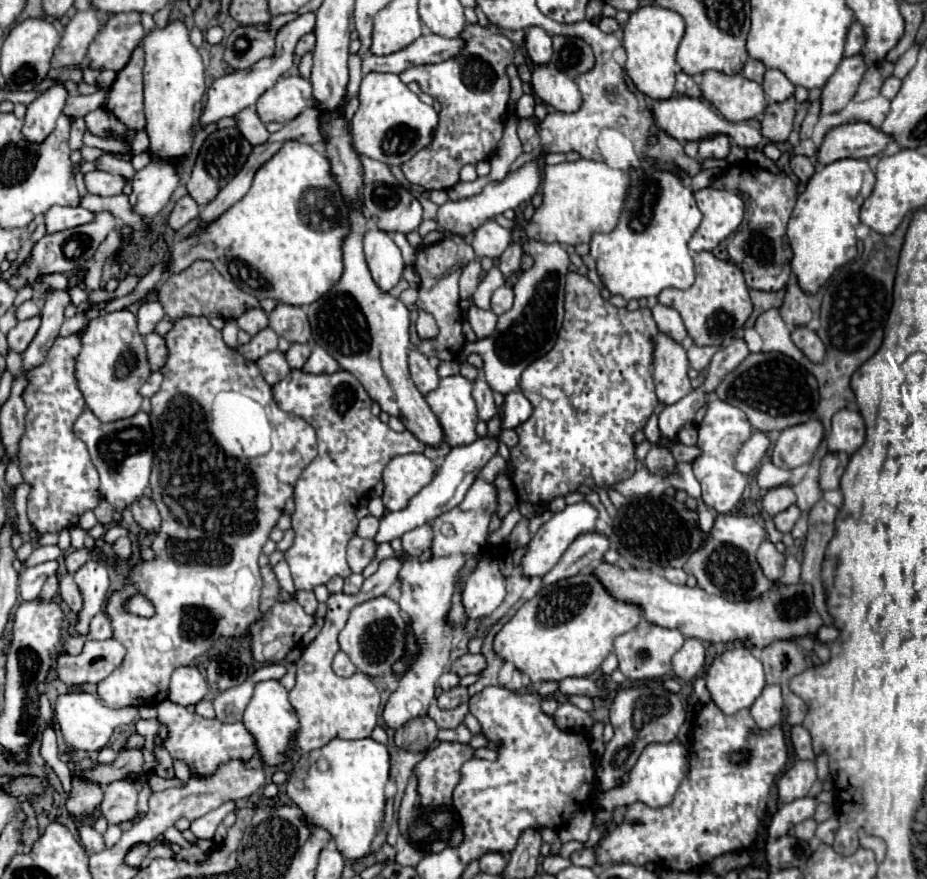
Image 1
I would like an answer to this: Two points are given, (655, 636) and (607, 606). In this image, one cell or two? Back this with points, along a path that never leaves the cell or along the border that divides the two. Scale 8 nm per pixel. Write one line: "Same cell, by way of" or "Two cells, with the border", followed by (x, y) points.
Two cells, with the border (613, 652), (616, 637), (634, 629), (643, 618)

